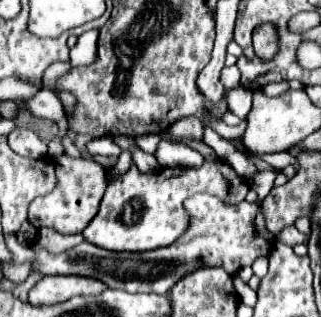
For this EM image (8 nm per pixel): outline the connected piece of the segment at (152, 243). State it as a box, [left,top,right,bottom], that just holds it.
[83,161,231,251]

